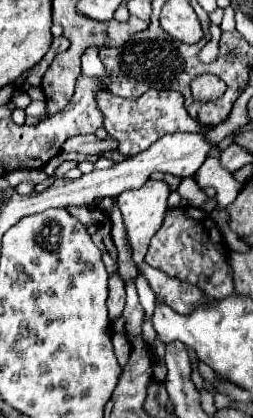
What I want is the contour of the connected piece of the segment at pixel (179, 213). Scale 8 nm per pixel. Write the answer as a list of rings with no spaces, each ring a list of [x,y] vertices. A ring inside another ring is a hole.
[[[197,207],[169,209],[159,233],[155,233],[155,237],[151,239],[145,261],[151,267],[171,277],[177,277],[191,285],[199,285],[199,289],[203,289],[205,293],[211,293],[211,297],[215,299],[223,299],[235,293],[233,269],[229,263],[229,249],[223,241],[223,235],[217,223],[203,209],[197,209]]]

